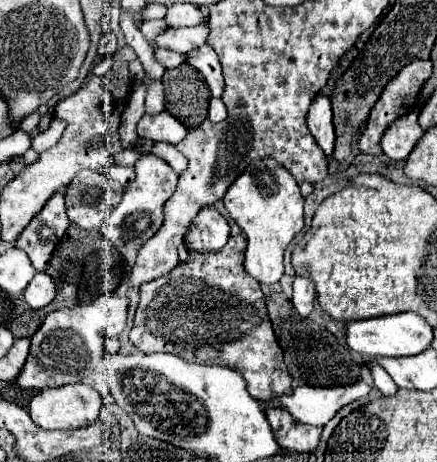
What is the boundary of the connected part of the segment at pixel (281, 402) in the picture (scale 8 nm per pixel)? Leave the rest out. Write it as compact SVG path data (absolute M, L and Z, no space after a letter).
M356 381L346 387L296 387L292 395L278 395L270 401L264 401L262 407L284 407L300 423L308 425L326 425L344 405L362 399L370 393L370 387L364 381Z

